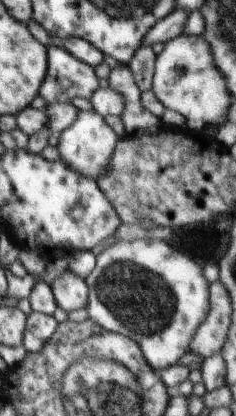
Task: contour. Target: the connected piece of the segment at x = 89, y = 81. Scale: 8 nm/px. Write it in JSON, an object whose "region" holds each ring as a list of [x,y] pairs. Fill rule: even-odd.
{"region":[[[47,46],[47,73],[38,96],[50,104],[71,103],[74,98],[90,100],[100,88],[94,68],[74,58],[63,46]]]}

